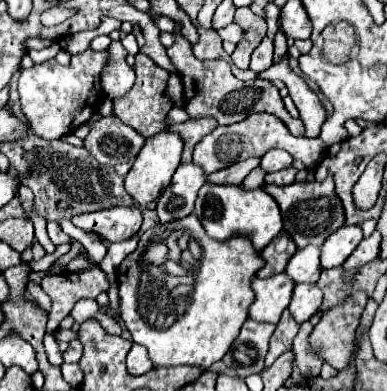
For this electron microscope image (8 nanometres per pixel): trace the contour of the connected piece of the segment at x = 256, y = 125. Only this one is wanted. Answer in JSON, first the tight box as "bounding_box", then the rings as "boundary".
{"bounding_box":[194,112,328,176],"boundary":[[[264,112],[264,114],[252,114],[246,120],[242,120],[238,124],[232,124],[232,126],[218,126],[218,128],[214,128],[210,134],[206,134],[196,144],[196,148],[194,148],[194,162],[204,168],[206,176],[210,176],[212,172],[222,170],[222,168],[226,168],[226,166],[230,166],[234,162],[246,160],[250,156],[258,156],[260,158],[260,156],[264,156],[272,148],[282,148],[282,150],[290,152],[292,158],[304,162],[306,168],[316,164],[324,156],[324,152],[328,150],[328,146],[320,138],[310,140],[310,138],[304,138],[304,136],[300,136],[300,138],[292,136],[288,132],[288,128],[284,128],[284,124],[276,116],[270,116],[270,114]]]}

